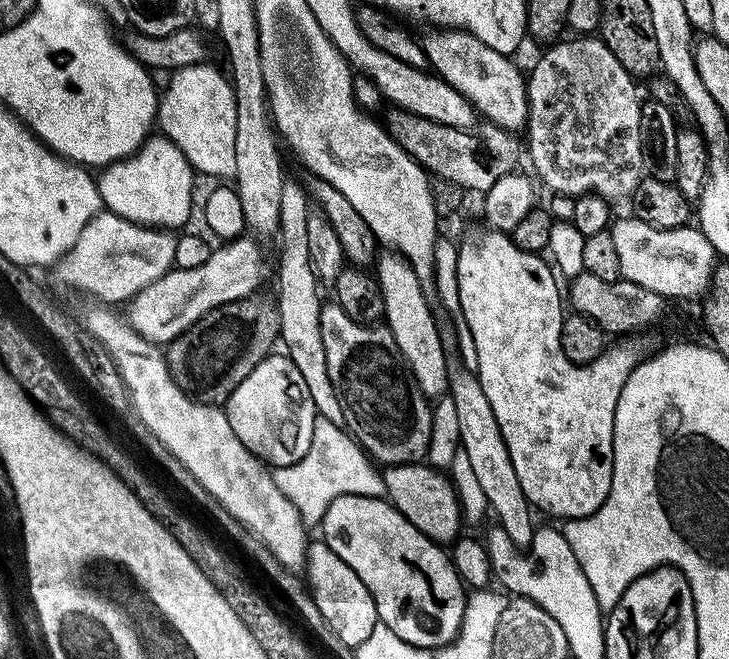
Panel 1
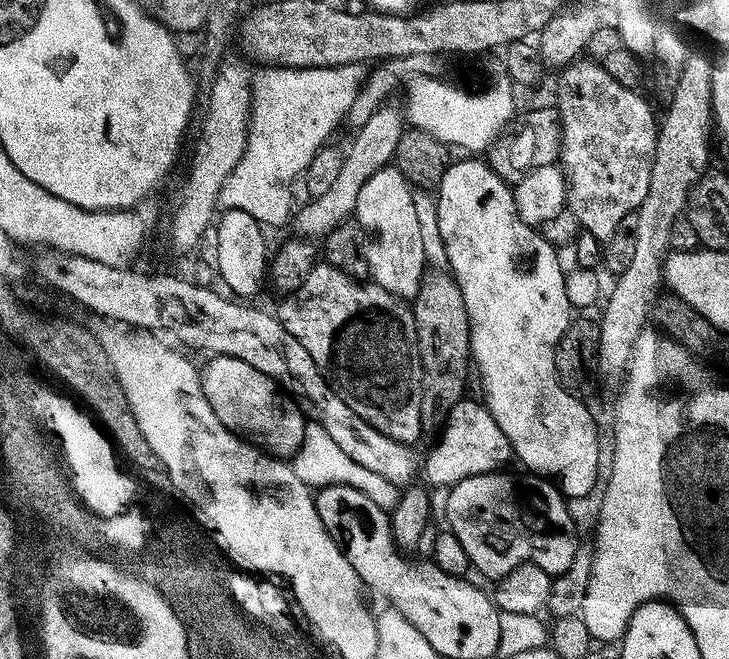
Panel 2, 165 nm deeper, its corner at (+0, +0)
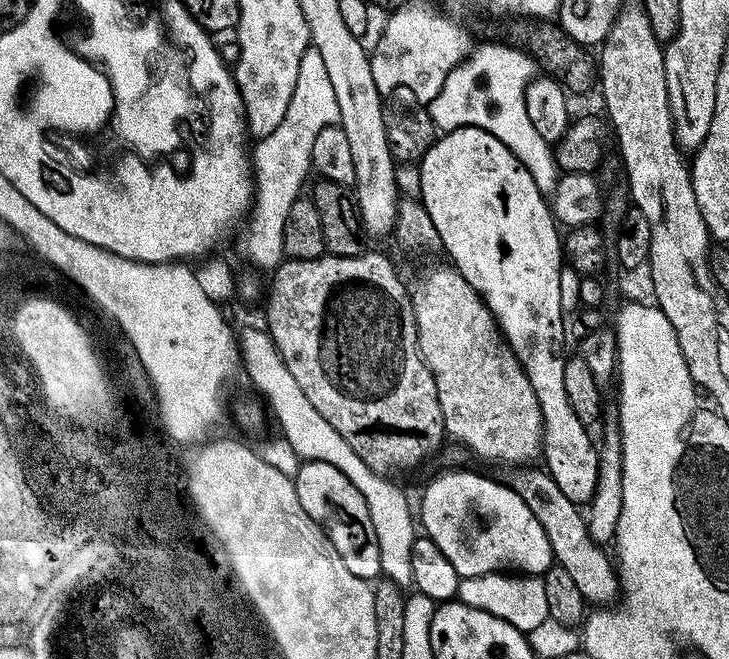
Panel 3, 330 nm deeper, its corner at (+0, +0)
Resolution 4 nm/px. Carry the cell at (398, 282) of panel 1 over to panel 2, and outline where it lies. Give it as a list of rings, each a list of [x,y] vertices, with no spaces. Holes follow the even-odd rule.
[[[396,167],[380,168],[366,180],[358,194],[354,218],[364,232],[364,252],[373,283],[400,299],[412,300],[426,273],[427,263],[412,190]]]

